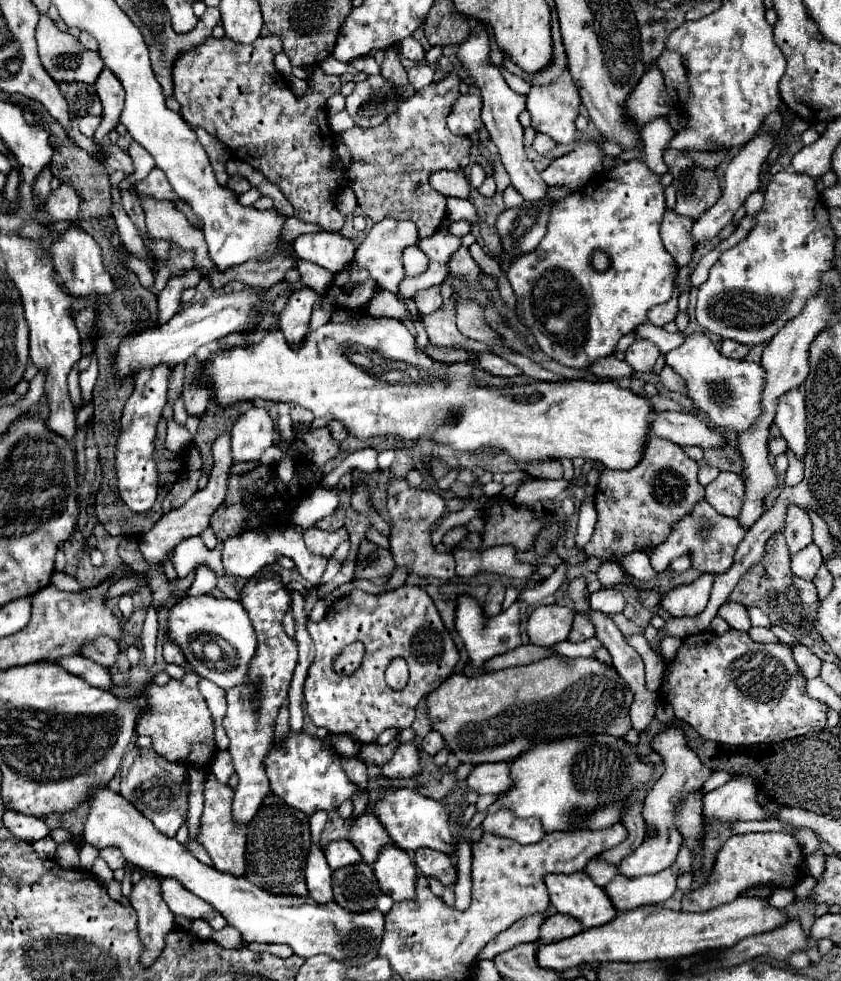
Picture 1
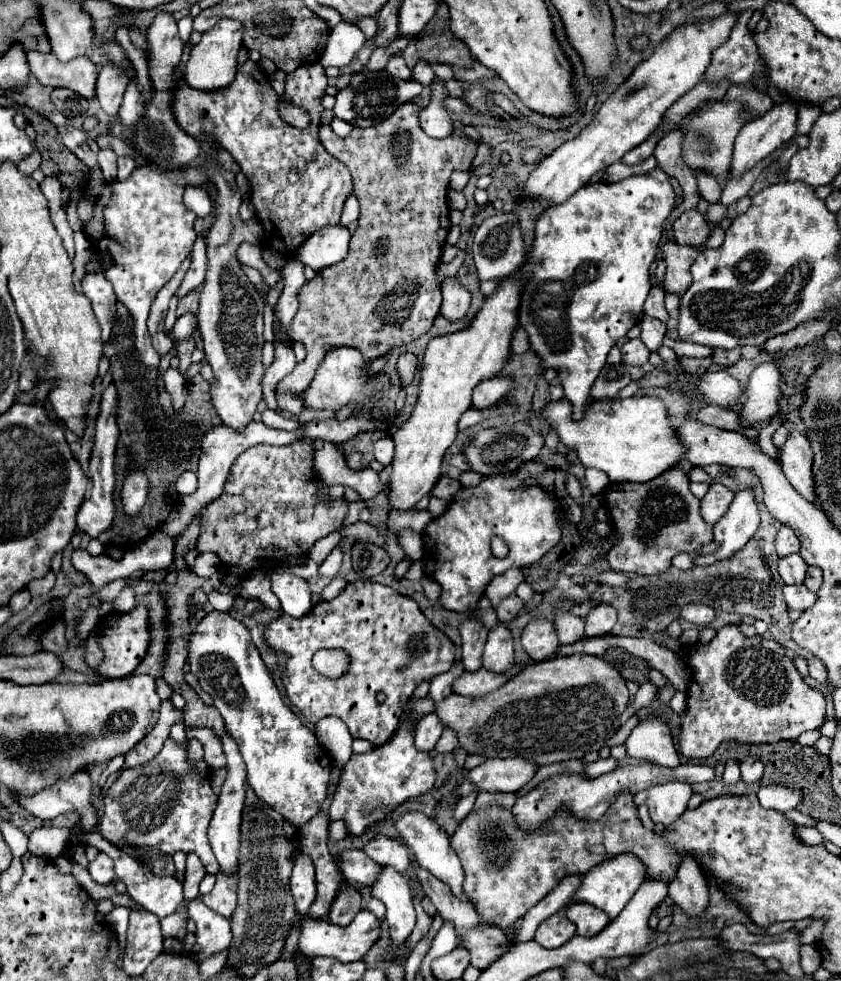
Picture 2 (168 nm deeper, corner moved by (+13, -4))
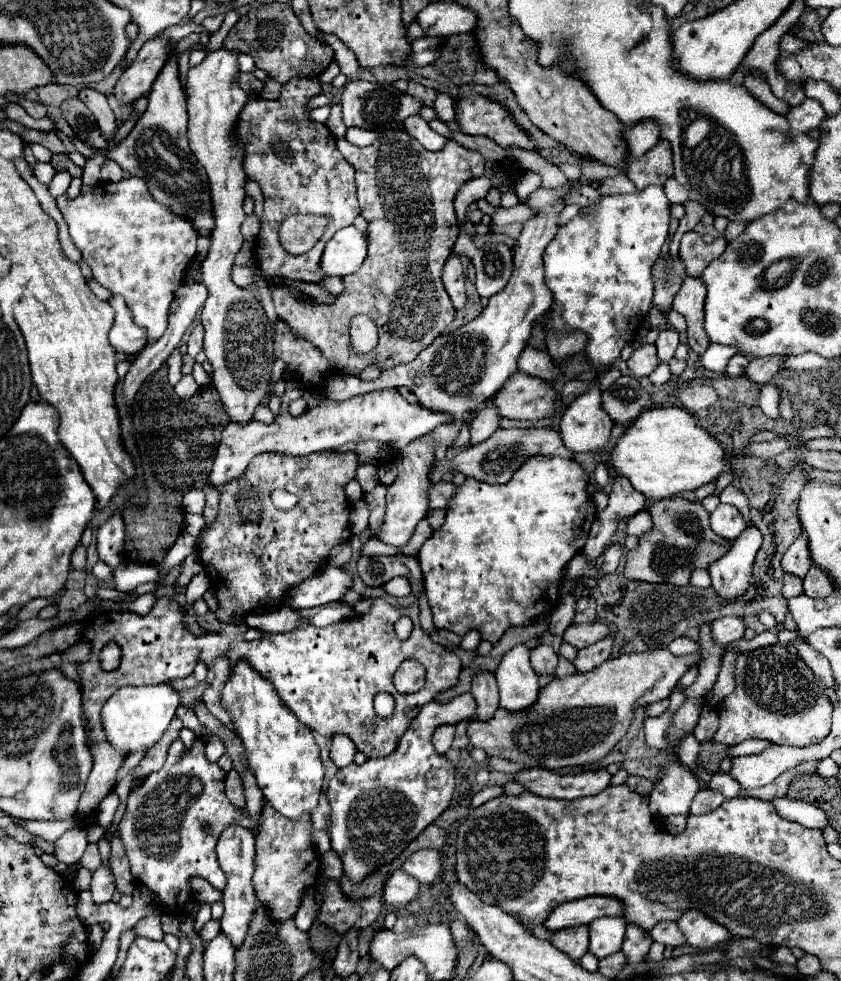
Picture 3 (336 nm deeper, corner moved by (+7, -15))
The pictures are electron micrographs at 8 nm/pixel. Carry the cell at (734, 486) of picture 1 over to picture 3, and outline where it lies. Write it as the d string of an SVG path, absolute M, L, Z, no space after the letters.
M719 504L715 508L715 512L711 512L711 528L715 534L727 538L727 540L735 540L743 528L745 528L745 518L739 512L737 506L731 504Z

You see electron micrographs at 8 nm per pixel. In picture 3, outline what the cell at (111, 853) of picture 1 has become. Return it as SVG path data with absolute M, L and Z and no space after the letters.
M105 834L98 841L101 854L101 866L93 872L93 882L91 882L91 894L95 904L109 902L115 892L115 876L111 876L110 868L110 844Z

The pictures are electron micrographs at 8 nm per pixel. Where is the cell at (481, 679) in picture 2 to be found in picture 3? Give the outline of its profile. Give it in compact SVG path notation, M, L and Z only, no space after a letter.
M471 692L455 696L447 704L425 704L393 754L387 758L349 764L333 776L327 788L331 804L331 848L343 858L343 870L353 880L363 880L375 866L391 862L401 850L417 838L451 802L455 790L455 770L445 756L439 756L431 744L433 728L439 724L457 724L475 716L475 698Z

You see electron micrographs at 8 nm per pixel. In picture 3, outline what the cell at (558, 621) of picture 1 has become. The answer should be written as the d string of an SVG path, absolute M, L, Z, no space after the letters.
M539 644L537 648L531 650L531 666L537 674L553 674L557 666L557 654L551 646Z

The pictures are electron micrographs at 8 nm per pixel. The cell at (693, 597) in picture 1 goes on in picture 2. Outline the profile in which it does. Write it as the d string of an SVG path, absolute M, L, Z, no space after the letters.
M687 605L681 613L683 619L691 621L693 625L699 625L699 627L705 627L709 625L717 615L715 615L715 609L709 607L709 605Z

